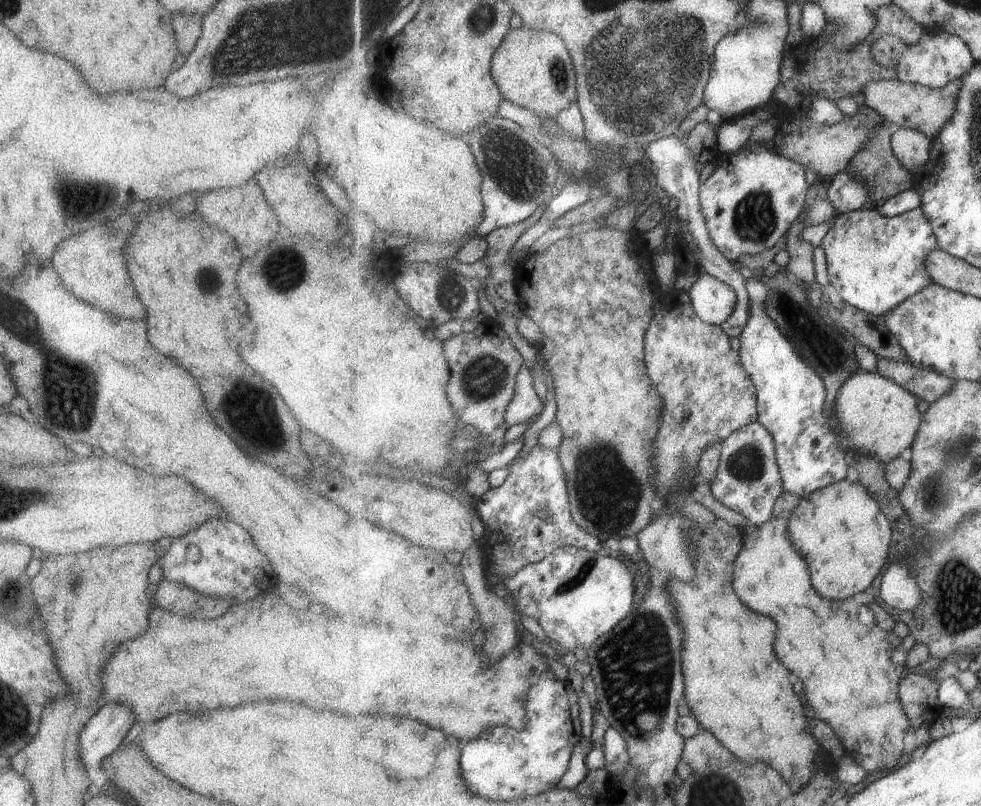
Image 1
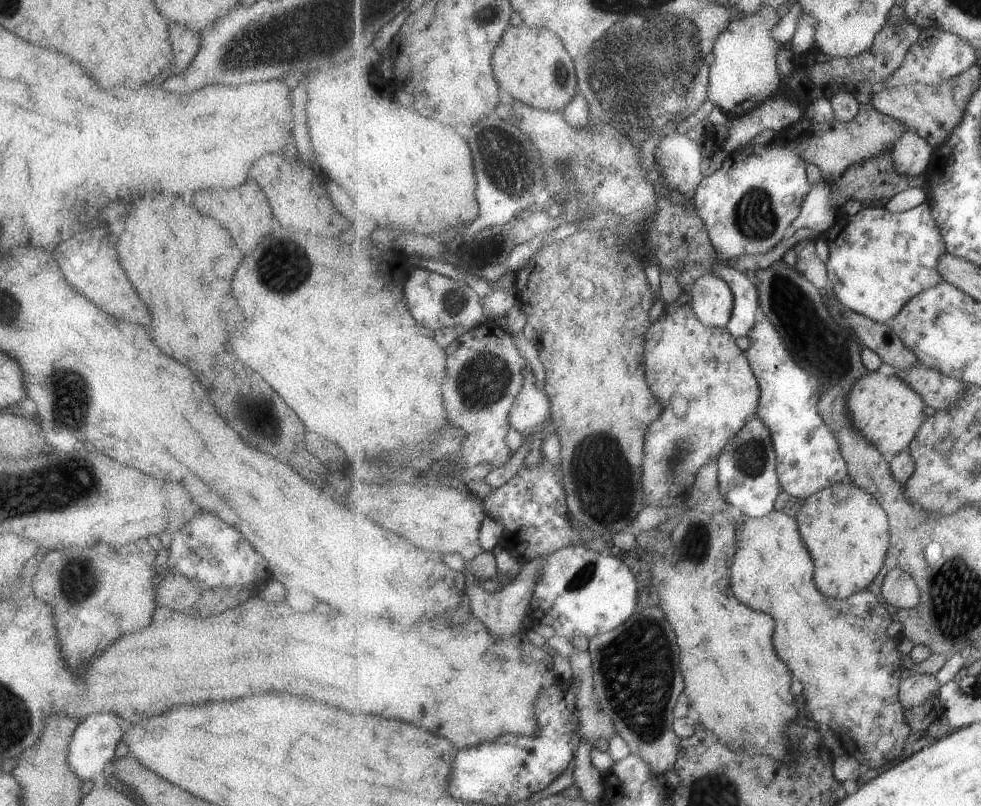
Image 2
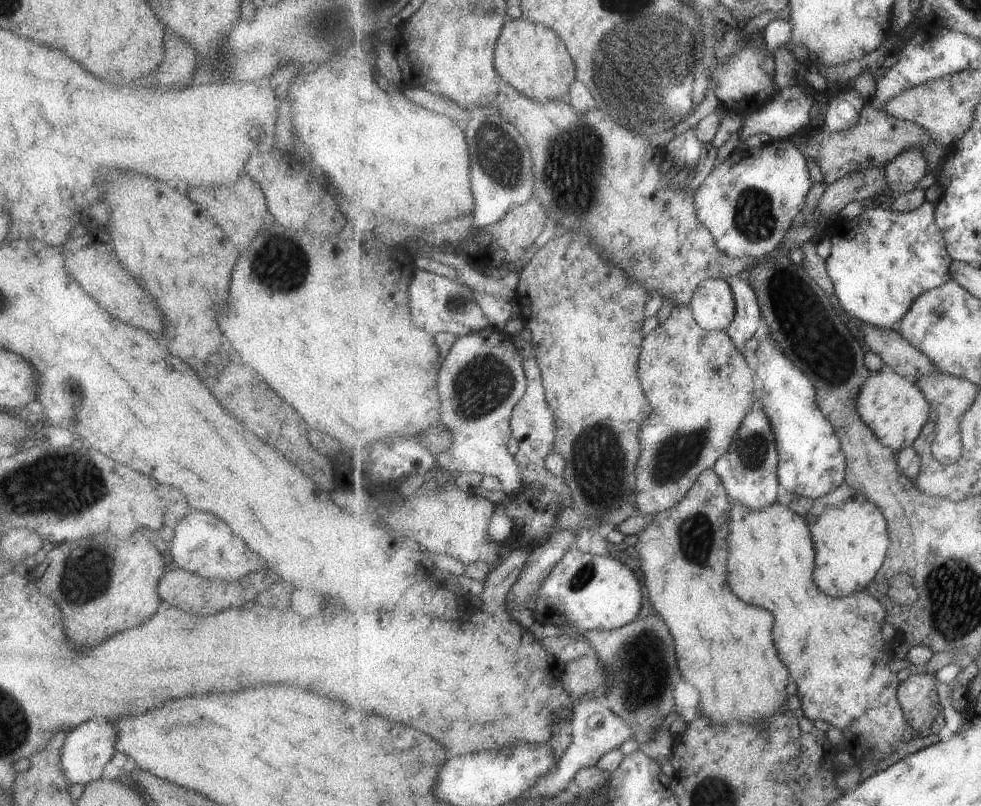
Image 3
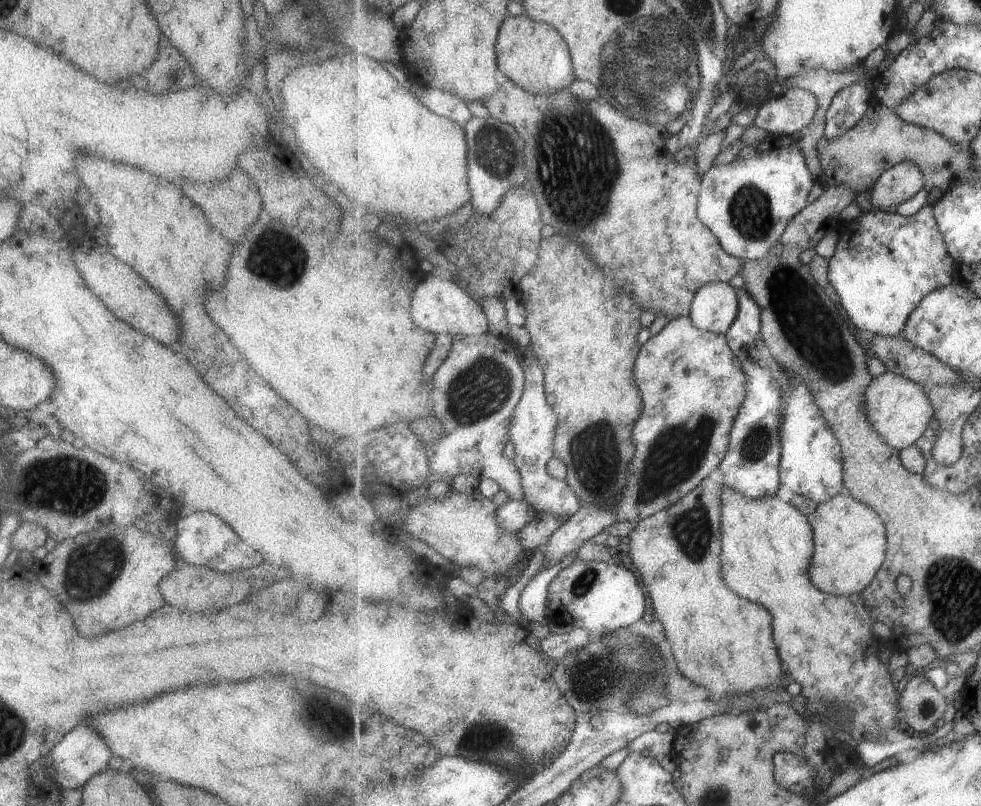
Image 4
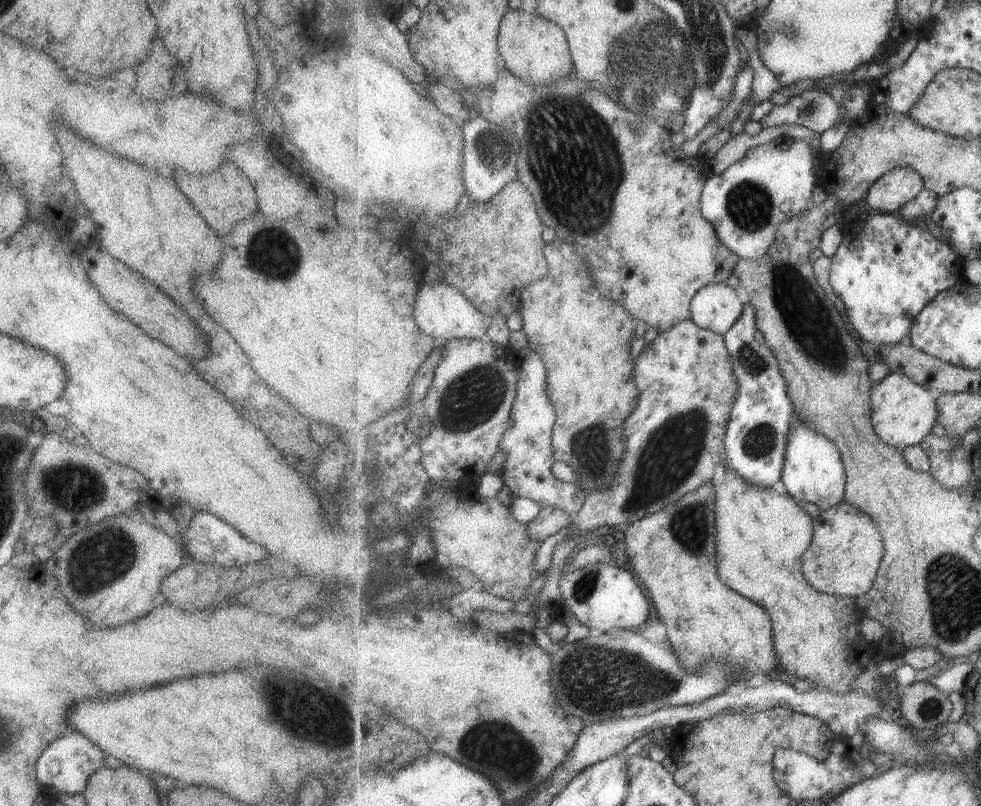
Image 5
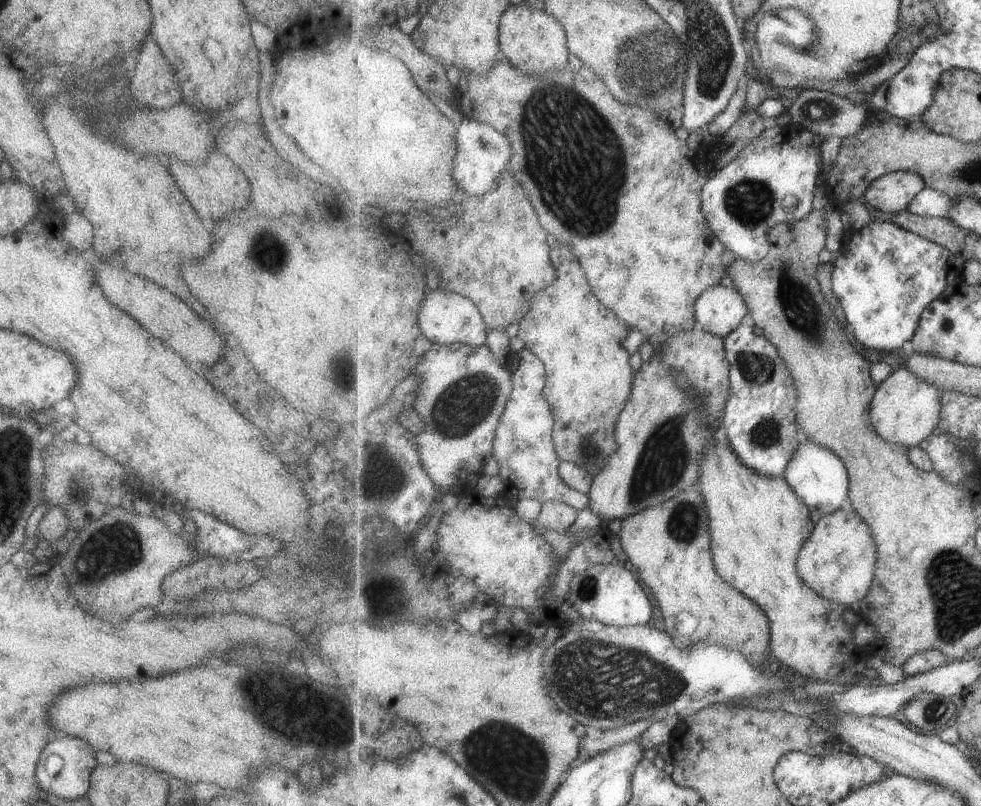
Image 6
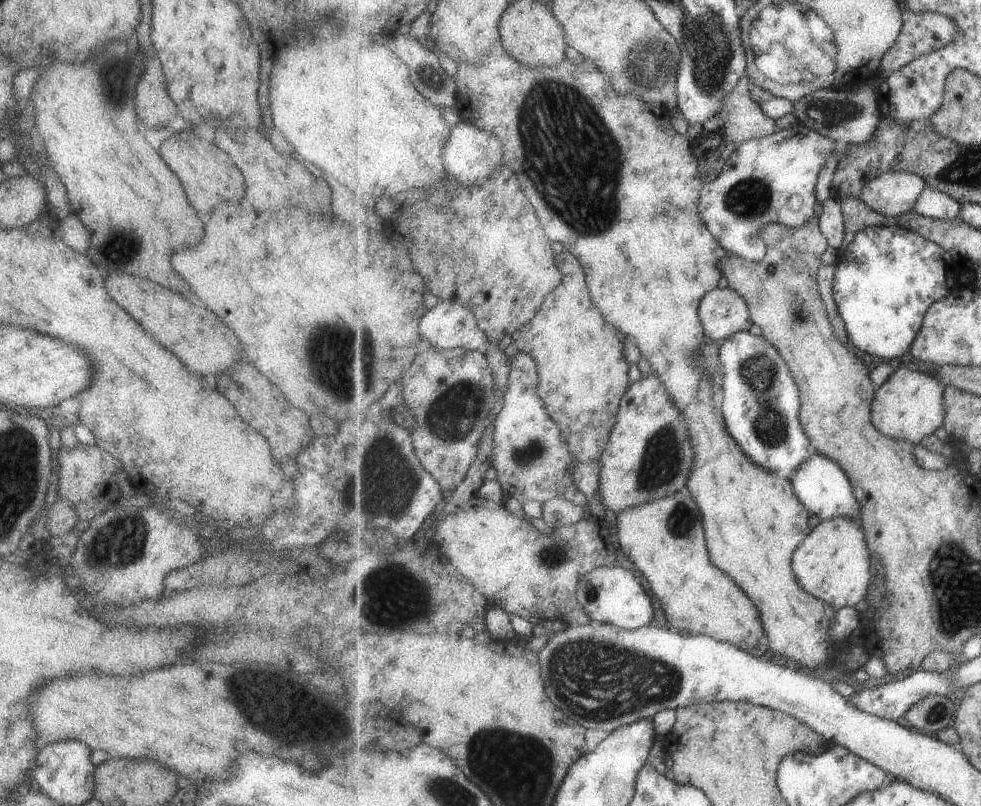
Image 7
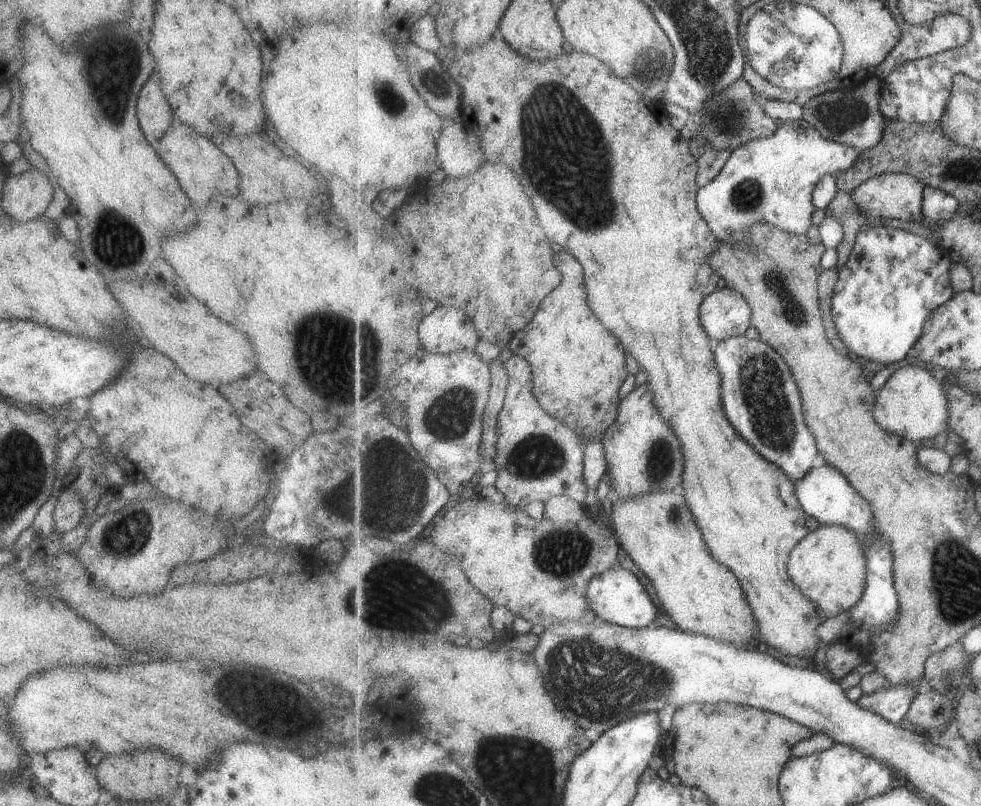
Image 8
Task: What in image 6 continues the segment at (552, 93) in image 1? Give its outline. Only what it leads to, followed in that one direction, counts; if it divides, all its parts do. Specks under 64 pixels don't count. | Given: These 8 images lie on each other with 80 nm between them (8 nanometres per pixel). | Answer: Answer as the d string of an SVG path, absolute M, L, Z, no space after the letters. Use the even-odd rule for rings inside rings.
M525 1L510 5L500 20L500 47L506 57L526 75L541 75L549 70L563 70L569 64L568 32L555 16L544 9L525 6Z

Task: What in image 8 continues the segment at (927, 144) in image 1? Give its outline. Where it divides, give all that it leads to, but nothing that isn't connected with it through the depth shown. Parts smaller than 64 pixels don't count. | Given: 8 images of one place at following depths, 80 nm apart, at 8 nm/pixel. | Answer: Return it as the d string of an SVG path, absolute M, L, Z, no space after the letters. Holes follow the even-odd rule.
M883 173L867 179L853 196L860 211L865 213L867 220L879 221L881 218L899 218L921 223L926 220L923 214L924 188L926 185L913 175L905 173Z

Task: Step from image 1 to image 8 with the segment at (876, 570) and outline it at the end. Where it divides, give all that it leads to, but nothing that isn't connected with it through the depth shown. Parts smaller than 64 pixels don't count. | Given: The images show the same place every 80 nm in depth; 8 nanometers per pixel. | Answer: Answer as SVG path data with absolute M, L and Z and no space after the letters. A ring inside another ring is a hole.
M820 525L793 550L789 558L789 574L825 618L849 611L860 603L868 580L868 558L864 540L858 532L841 525Z

